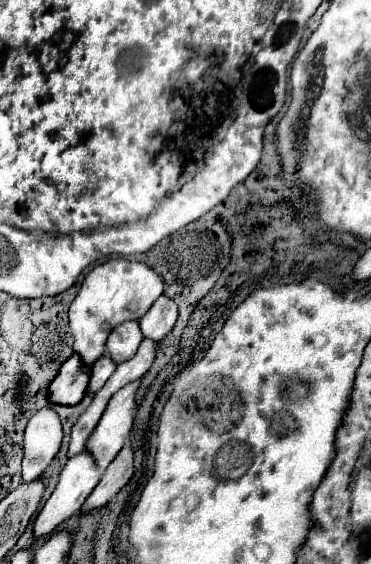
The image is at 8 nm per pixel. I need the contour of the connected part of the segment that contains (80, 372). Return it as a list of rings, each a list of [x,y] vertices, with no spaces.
[[[77,354],[67,358],[59,368],[55,380],[49,386],[49,402],[61,406],[73,406],[81,402],[89,384],[89,368]]]

